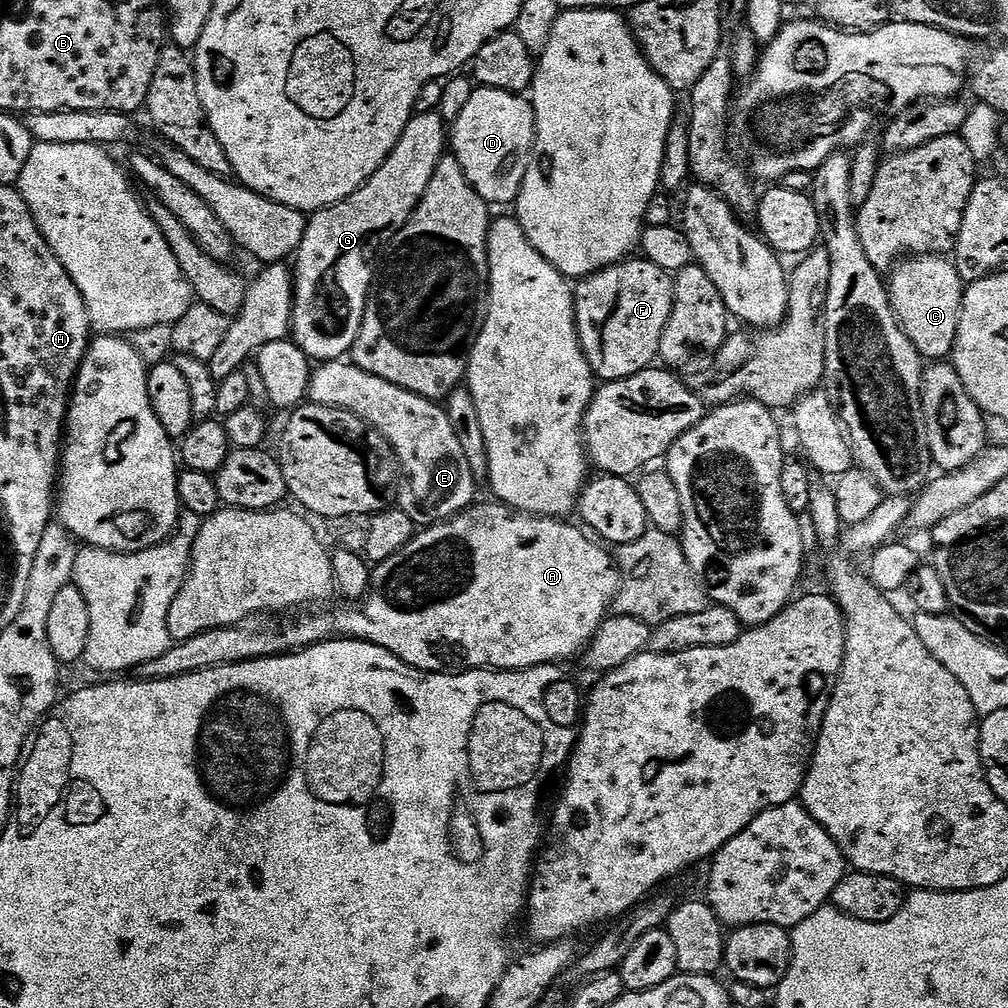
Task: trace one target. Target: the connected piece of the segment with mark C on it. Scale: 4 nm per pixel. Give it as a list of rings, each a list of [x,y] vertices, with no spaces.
[[[916,254],[901,259],[891,269],[887,286],[888,297],[900,320],[900,327],[921,357],[928,362],[940,362],[951,357],[966,287],[955,263],[940,254]]]

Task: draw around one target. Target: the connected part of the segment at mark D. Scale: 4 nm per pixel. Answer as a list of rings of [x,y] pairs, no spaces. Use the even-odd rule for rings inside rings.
[[[477,87],[462,114],[450,124],[450,152],[458,158],[466,178],[489,205],[515,201],[536,142],[536,112],[523,95]]]

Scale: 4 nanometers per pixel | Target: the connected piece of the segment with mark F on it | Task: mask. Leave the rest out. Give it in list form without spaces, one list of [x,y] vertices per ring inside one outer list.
[[[629,258],[585,276],[575,285],[576,332],[593,373],[601,381],[625,380],[657,363],[662,330],[674,310],[672,282],[673,277],[662,266]]]

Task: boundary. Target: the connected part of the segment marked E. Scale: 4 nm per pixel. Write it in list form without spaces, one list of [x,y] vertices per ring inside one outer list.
[[[347,359],[329,360],[313,371],[308,400],[353,412],[369,429],[377,428],[375,431],[388,440],[388,445],[396,451],[402,473],[398,506],[410,514],[418,526],[449,520],[472,507],[477,499],[478,483],[471,476],[470,465],[448,413],[437,401],[394,386],[394,382],[386,382],[386,378],[378,378],[378,374],[370,374]]]

